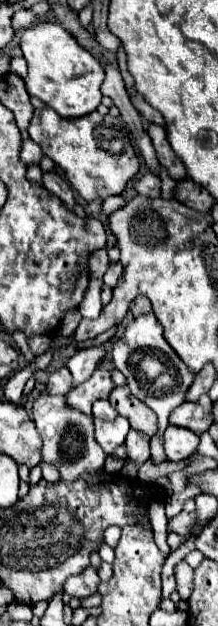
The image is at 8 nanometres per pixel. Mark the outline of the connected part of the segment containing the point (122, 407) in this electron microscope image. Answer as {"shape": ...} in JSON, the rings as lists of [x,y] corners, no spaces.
{"shape":[[[127,386],[115,388],[109,396],[109,402],[115,406],[115,410],[125,416],[131,424],[133,430],[147,434],[149,438],[153,438],[159,430],[157,426],[157,416],[145,406],[145,402],[141,402],[139,398],[133,398],[133,394],[129,392]]]}

